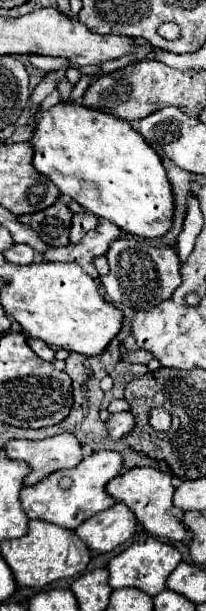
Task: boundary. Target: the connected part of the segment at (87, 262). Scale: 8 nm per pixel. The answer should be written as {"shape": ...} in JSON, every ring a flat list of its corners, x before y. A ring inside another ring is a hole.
{"shape":[[103,218,99,220,97,228,93,228,91,232,85,234,85,238,79,244,69,244,65,248,53,248,45,254,47,262,55,262,55,260,63,260,63,262,77,262,85,272,89,272,91,278,99,278,99,272,95,270,95,266,91,264,95,256,101,256,107,252,109,242,119,238,121,230,117,226,113,226,111,222,105,222]]}

